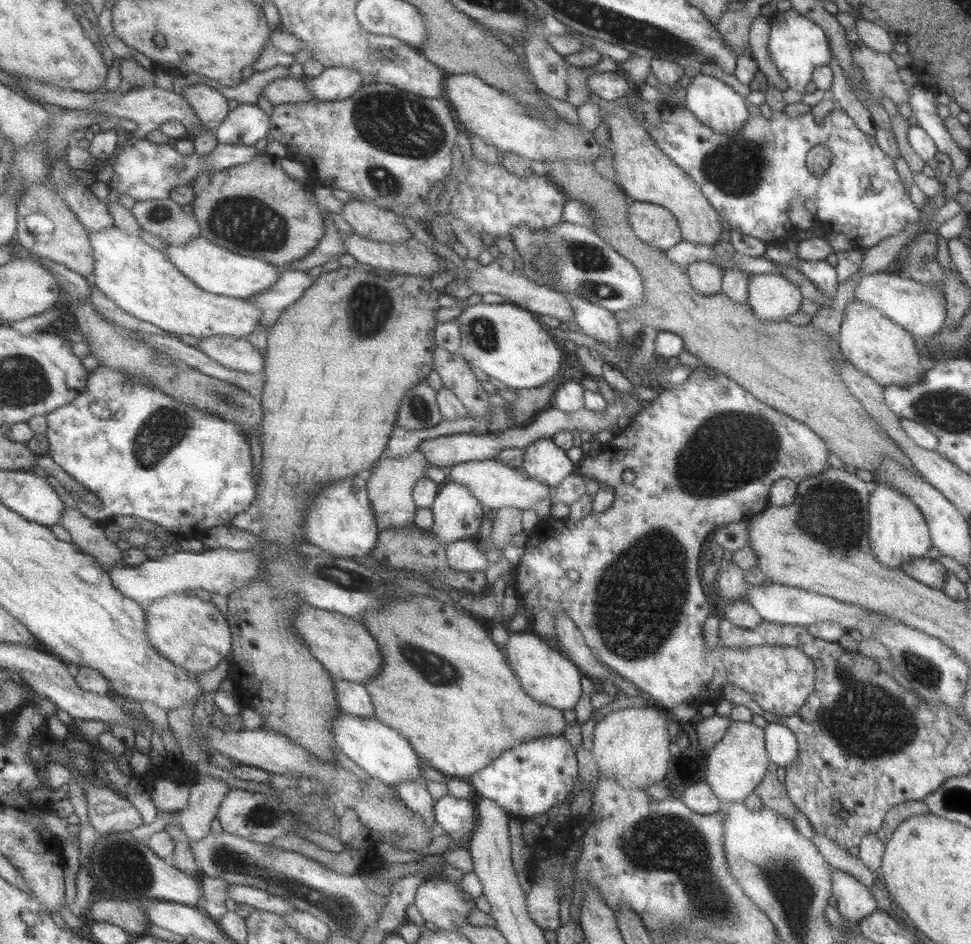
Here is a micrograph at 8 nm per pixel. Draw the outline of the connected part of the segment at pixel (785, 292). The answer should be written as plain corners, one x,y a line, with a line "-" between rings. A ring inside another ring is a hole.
756,273
748,280
747,303
754,311
755,317
762,322
782,322
788,316
801,310
802,293
784,275
776,273

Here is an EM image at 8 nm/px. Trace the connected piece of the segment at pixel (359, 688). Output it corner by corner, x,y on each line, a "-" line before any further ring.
336,679
341,710
361,717
376,717
377,710
367,685

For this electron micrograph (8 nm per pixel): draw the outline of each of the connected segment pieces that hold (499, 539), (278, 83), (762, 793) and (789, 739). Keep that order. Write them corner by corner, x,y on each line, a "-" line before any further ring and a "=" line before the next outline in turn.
516,507
501,508
494,520
492,534
494,546
500,550
514,543
514,536
522,535
524,531
524,510
=
285,77
273,80
261,96
269,99
274,106
284,103
315,100
304,78
=
768,771
753,793
759,796
763,808
775,810
792,821
794,814
799,810
787,793
785,784
778,779
775,772
=
769,722
764,728
764,742
769,760
786,768
798,754
798,739
783,724

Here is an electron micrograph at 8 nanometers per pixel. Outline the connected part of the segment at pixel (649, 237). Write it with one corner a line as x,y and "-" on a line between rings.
631,201
629,222
638,238
663,251
683,240
676,217
663,206

